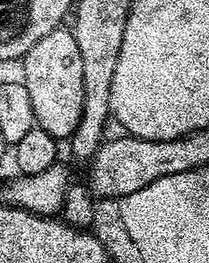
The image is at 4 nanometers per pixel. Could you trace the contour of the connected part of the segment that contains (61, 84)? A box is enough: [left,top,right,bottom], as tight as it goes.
[22,26,85,140]

